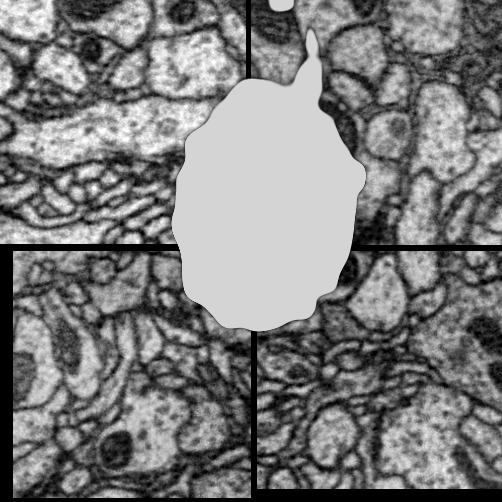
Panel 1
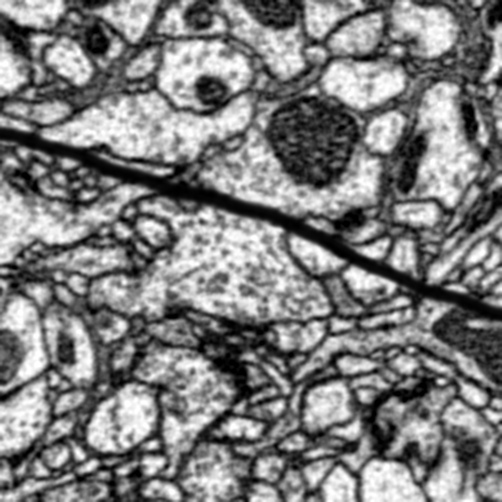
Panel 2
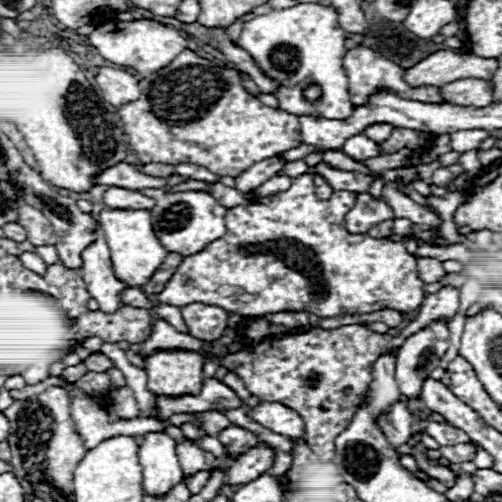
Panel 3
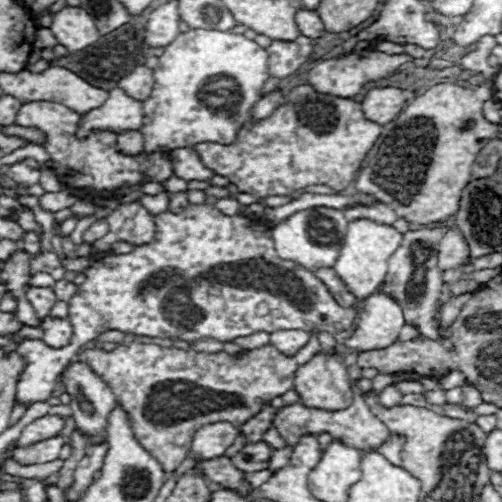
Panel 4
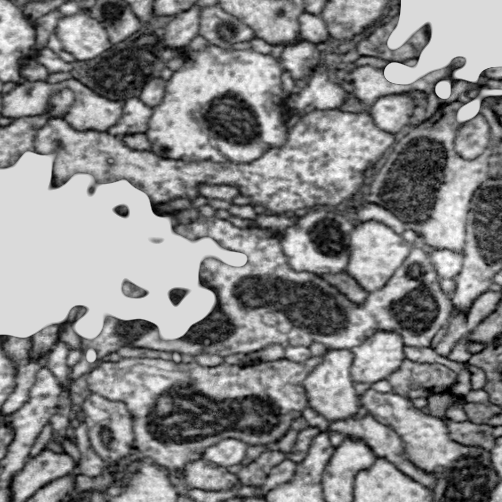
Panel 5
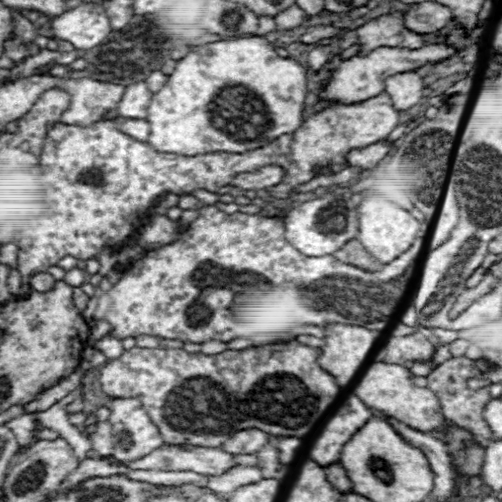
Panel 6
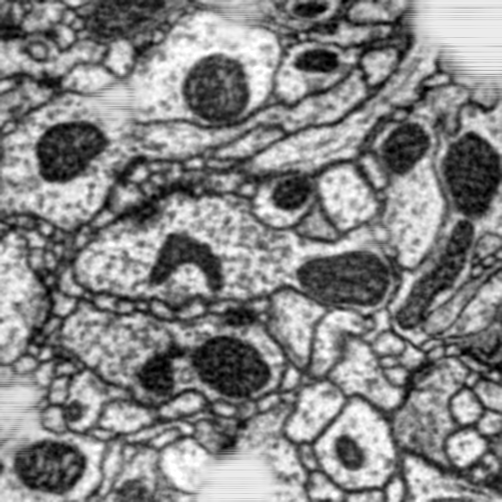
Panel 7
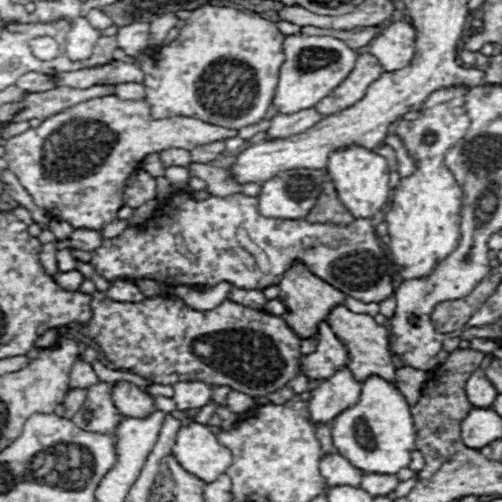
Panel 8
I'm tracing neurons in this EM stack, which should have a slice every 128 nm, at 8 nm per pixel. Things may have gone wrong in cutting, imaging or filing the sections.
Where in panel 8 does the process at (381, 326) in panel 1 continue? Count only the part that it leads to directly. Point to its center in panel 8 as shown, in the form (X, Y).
(361, 177)

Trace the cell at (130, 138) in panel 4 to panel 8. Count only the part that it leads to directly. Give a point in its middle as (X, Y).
(134, 92)

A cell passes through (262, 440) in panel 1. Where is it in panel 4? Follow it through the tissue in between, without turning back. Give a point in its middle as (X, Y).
(212, 441)

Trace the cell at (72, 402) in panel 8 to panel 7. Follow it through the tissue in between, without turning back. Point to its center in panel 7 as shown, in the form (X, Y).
(54, 418)

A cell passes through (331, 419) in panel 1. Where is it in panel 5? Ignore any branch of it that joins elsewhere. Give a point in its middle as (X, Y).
(332, 393)

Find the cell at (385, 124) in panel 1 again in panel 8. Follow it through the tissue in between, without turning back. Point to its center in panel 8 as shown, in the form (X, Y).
(395, 46)

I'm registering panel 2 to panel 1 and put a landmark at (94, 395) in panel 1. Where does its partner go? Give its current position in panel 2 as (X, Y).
(82, 371)

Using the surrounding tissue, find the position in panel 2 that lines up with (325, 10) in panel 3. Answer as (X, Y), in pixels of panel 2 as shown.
(174, 46)

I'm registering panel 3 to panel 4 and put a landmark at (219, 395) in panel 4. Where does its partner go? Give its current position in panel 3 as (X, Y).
(278, 372)

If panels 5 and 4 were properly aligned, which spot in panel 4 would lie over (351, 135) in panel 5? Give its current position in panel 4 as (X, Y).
(340, 119)

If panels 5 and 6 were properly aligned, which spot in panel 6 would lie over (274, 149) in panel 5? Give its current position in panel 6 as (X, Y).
(283, 139)

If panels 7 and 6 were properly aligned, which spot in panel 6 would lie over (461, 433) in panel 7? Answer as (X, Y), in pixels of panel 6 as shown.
(494, 432)

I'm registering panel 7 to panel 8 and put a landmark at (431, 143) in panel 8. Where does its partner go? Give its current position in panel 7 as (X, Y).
(417, 150)

